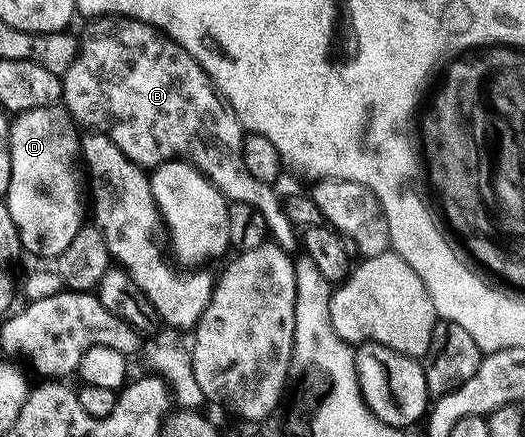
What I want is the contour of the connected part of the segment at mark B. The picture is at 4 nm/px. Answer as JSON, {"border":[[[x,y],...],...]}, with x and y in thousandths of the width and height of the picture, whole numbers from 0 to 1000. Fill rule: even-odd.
{"border":[[[200,39],[171,50],[166,78],[156,78],[149,128],[116,169],[120,188],[118,238],[128,259],[152,288],[200,307],[250,368],[274,382],[309,378],[314,368],[347,364],[362,368],[421,435],[434,462],[474,465],[505,492],[514,549],[533,568],[554,574],[566,561],[566,524],[539,481],[539,460],[518,426],[482,410],[459,364],[459,336],[467,297],[448,261],[417,220],[417,206],[402,188],[402,174],[387,160],[352,114],[328,94],[316,76],[305,76],[272,48],[238,39]]]}

